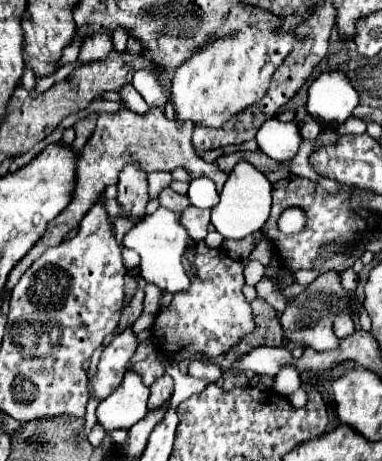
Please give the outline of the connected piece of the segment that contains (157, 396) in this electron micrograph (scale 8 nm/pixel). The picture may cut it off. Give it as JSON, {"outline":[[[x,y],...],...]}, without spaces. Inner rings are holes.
{"outline":[[[162,375],[158,377],[152,385],[150,385],[150,399],[148,399],[148,411],[154,411],[154,409],[160,409],[162,403],[166,403],[170,397],[172,397],[172,391],[174,391],[174,381],[170,375]]]}

